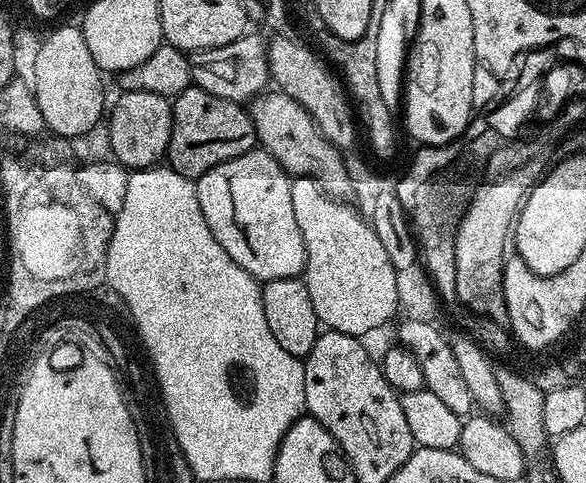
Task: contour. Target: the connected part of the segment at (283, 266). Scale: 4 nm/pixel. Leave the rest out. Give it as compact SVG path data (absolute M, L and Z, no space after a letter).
M256 149L241 153L241 157L233 157L209 169L201 178L194 180L194 184L197 201L201 201L201 213L205 213L209 229L213 229L213 237L217 237L221 249L225 249L225 253L229 253L229 257L233 257L241 269L260 281L281 277L298 279L302 276L307 258L301 228L297 226L297 216L293 213L291 179L268 151Z

